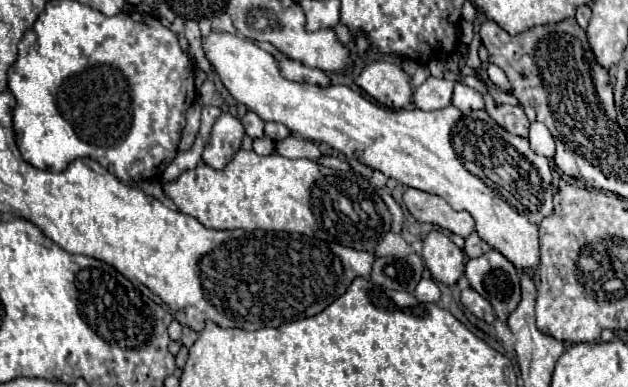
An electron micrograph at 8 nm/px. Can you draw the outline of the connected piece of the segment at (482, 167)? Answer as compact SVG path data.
M212 32L208 38L202 38L202 48L206 52L206 58L214 64L228 92L248 110L256 112L264 122L280 122L300 138L324 142L334 150L342 152L346 158L356 158L366 166L384 172L388 178L398 180L404 186L418 188L444 198L454 210L470 212L476 220L476 232L480 234L480 238L484 238L492 248L496 248L510 262L514 262L518 270L530 270L530 274L538 270L538 226L542 218L552 210L552 168L548 158L538 156L530 150L526 138L518 138L502 130L486 114L486 110L478 110L476 118L462 114L454 106L446 106L432 112L424 112L414 106L390 110L378 106L376 102L362 96L358 90L352 90L348 86L290 82L280 74L278 62L272 54L264 52L252 40L246 40L238 34Z

